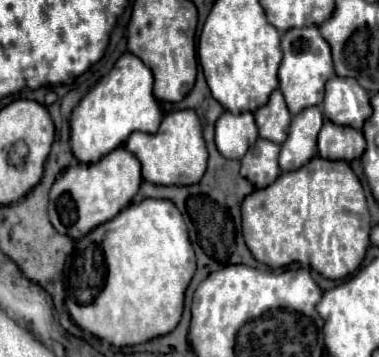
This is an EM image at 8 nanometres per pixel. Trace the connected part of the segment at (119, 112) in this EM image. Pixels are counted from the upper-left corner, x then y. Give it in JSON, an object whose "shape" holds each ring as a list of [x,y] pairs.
{"shape":[[[125,53],[71,113],[71,151],[81,163],[97,163],[105,153],[121,147],[135,131],[157,133],[161,109],[153,97],[153,73],[135,55]]]}

